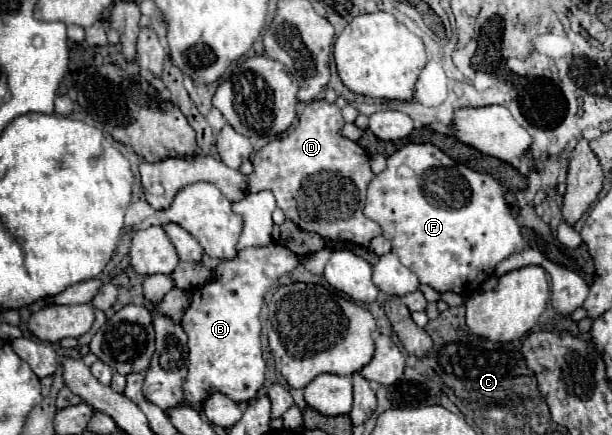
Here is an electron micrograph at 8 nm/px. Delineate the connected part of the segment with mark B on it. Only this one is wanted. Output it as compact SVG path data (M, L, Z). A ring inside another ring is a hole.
M271 243L265 247L249 247L241 249L235 259L229 259L213 269L213 281L199 285L191 293L191 303L181 319L181 327L187 333L187 347L189 347L189 375L183 381L185 401L203 413L203 401L209 397L209 389L223 393L235 403L247 403L255 399L257 391L265 383L265 361L261 353L261 323L259 313L263 307L265 293L281 279L281 275L291 273L299 265L299 257L283 245Z

